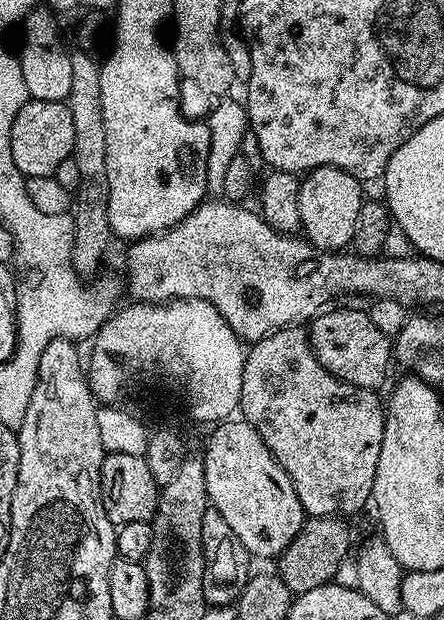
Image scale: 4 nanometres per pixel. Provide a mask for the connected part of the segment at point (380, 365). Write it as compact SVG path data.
M363 308L331 309L321 312L311 322L310 340L314 355L326 371L347 385L379 390L379 385L388 377L388 364L391 366L394 361L393 342L374 327L370 315Z

